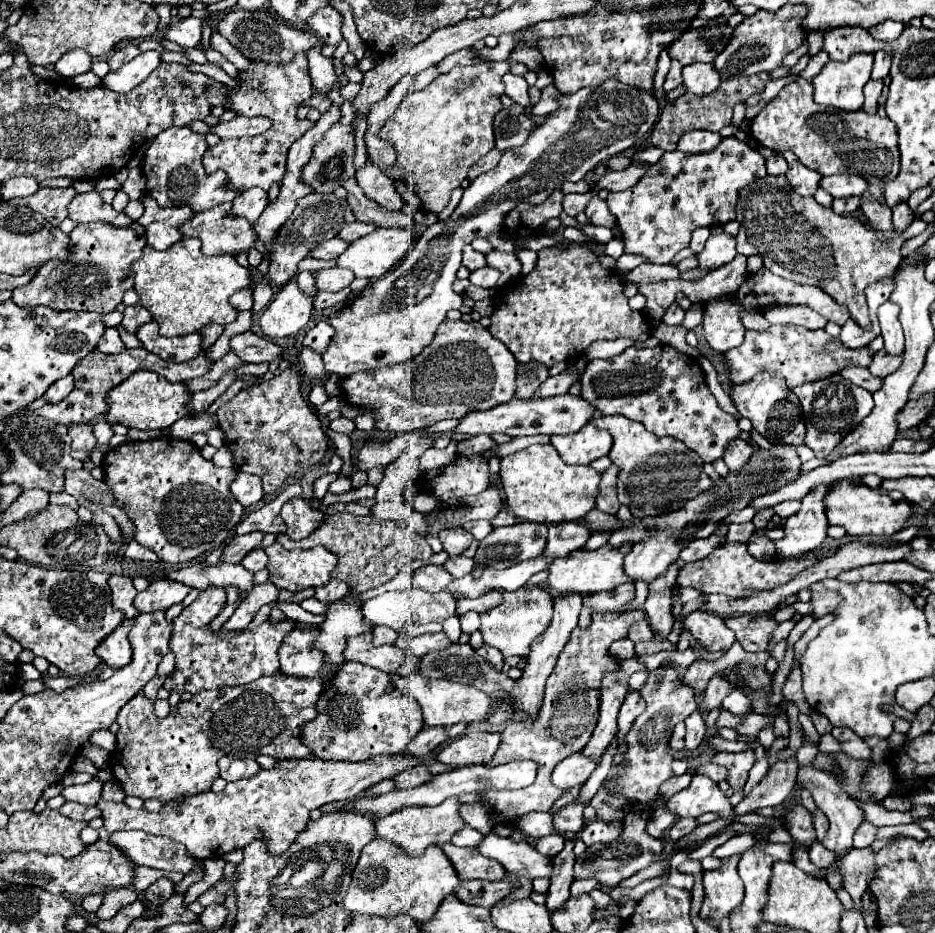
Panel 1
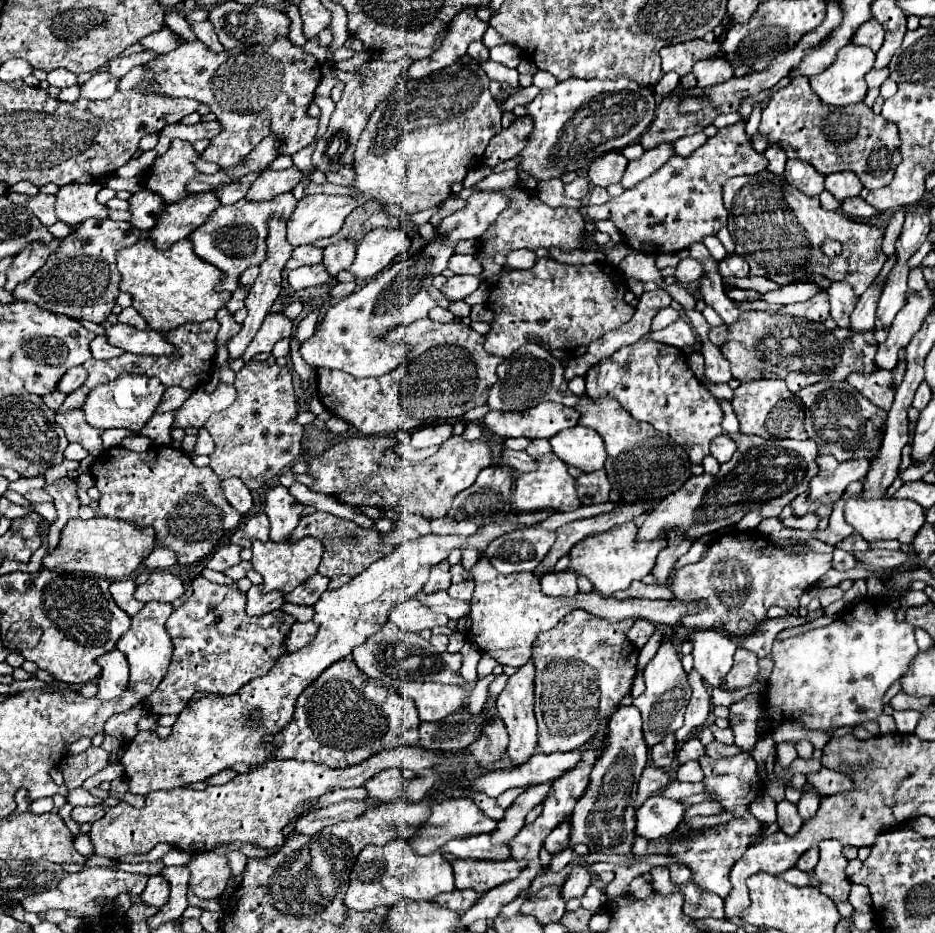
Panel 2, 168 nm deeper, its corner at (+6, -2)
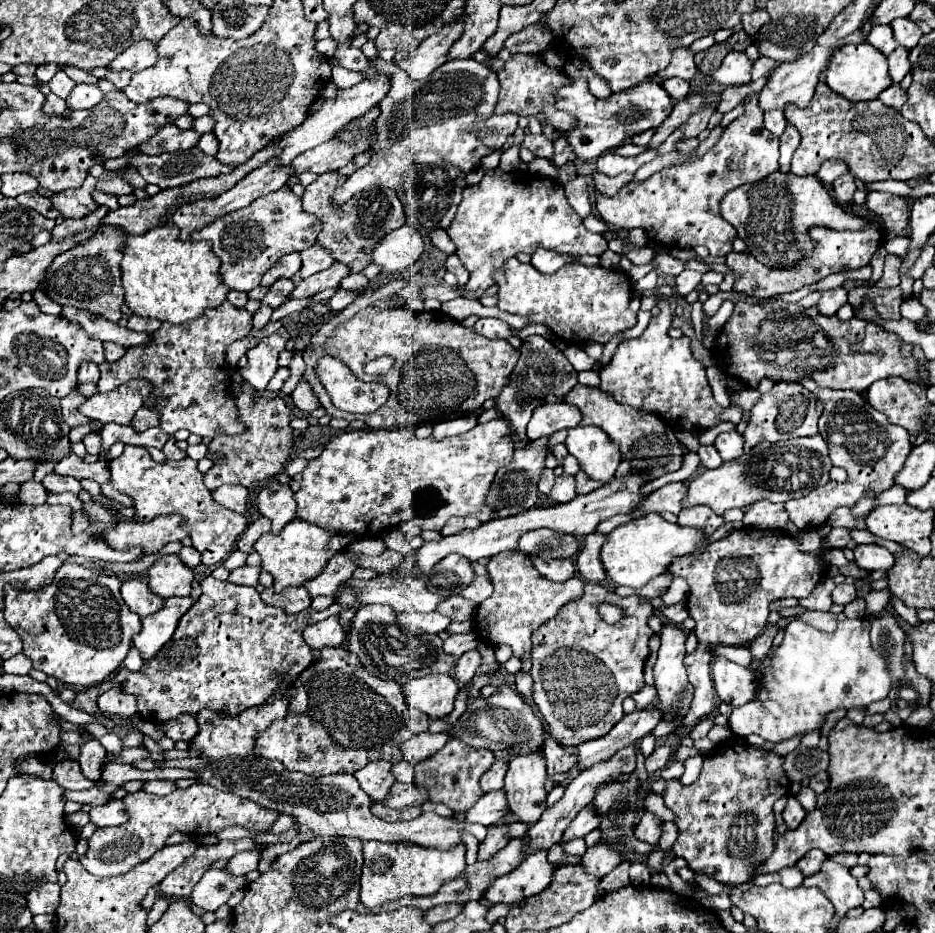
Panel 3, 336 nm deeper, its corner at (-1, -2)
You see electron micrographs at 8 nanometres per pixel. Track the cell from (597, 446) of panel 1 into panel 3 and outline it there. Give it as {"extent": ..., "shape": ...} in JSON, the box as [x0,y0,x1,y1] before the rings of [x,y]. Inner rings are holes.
{"extent":[565,426,621,482],"shape":[[[575,426],[569,430],[565,446],[577,458],[581,470],[593,478],[609,482],[621,462],[617,444],[597,426]]]}

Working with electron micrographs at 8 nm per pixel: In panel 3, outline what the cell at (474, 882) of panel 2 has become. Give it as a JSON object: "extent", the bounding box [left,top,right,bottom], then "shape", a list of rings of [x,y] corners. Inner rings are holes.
{"extent":[483,850,557,904],"shape":[[[545,850],[535,852],[529,858],[525,858],[525,862],[513,872],[495,878],[491,886],[485,890],[483,898],[487,898],[491,904],[521,902],[523,898],[539,894],[545,886],[549,886],[549,878],[553,876],[555,868],[557,866],[547,862]]]}

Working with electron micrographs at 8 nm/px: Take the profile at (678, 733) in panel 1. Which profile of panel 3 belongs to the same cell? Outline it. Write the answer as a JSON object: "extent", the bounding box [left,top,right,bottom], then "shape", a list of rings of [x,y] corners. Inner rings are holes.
{"extent":[645,746,675,776],"shape":[[[657,746],[655,752],[651,754],[651,758],[645,760],[645,768],[647,768],[647,774],[651,776],[655,770],[663,770],[669,760],[675,756],[675,750],[671,746]]]}

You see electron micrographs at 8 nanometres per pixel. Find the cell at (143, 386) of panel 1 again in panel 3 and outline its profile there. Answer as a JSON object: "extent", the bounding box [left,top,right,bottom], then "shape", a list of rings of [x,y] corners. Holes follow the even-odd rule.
{"extent":[81,380,153,426],"shape":[[[129,380],[107,394],[95,394],[87,398],[81,404],[81,412],[91,420],[99,420],[101,424],[115,422],[129,426],[135,418],[135,412],[151,394],[153,384],[149,380]]]}

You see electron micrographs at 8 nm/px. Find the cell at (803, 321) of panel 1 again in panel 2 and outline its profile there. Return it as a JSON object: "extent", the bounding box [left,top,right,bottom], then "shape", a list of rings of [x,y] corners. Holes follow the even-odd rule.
{"extent":[778,290,830,322],"shape":[[[820,290],[816,296],[812,296],[806,302],[800,304],[788,304],[782,310],[778,310],[780,314],[790,314],[790,316],[800,316],[800,318],[808,318],[814,322],[824,322],[830,316],[830,302],[826,298],[826,290]]]}

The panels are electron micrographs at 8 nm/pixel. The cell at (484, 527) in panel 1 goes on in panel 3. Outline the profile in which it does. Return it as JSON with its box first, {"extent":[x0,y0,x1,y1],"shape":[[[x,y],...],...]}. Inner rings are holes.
{"extent":[441,518,481,536],"shape":[[[449,518],[449,522],[443,526],[441,534],[443,536],[449,536],[449,534],[457,534],[459,530],[465,530],[465,528],[477,528],[481,526],[481,522],[477,518]]]}

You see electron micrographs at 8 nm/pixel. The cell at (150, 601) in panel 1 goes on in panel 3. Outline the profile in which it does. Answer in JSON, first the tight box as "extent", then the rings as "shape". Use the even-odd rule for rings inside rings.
{"extent":[149,556,193,598],"shape":[[[161,556],[149,568],[149,590],[161,598],[189,596],[193,572],[177,556]]]}

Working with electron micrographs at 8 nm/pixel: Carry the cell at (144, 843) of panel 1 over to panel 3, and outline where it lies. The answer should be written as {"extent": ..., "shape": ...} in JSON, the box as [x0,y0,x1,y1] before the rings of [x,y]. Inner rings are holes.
{"extent":[225,850,261,876],"shape":[[[245,850],[245,852],[237,852],[235,856],[231,856],[227,860],[225,872],[231,876],[245,876],[251,870],[257,870],[257,862],[259,862],[261,852],[259,850]]]}

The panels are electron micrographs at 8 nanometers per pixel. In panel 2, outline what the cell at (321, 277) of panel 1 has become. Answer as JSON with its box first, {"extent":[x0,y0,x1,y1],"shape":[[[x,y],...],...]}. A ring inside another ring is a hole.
{"extent":[288,262,330,290],"shape":[[[322,262],[318,266],[300,266],[292,272],[288,272],[288,282],[294,290],[302,290],[302,288],[310,288],[310,286],[322,286],[328,280],[330,280],[330,274]]]}

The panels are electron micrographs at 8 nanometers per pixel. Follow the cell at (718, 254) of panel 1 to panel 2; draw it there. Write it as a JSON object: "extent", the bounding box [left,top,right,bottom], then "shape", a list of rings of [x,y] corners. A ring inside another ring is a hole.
{"extent":[674,258,704,284],"shape":[[[684,258],[684,260],[680,260],[674,276],[676,276],[678,282],[690,284],[690,282],[700,280],[702,274],[704,274],[704,268],[702,268],[702,264],[700,264],[698,260],[694,260],[694,258]]]}

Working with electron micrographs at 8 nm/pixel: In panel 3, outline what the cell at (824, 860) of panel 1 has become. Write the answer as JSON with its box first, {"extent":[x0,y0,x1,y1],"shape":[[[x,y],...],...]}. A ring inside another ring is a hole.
{"extent":[797,850,827,876],"shape":[[[811,850],[811,852],[807,852],[807,854],[797,862],[797,868],[799,868],[805,876],[811,876],[811,874],[815,874],[815,872],[819,870],[819,866],[821,866],[821,862],[823,862],[825,858],[827,858],[825,852],[821,852],[821,850]]]}

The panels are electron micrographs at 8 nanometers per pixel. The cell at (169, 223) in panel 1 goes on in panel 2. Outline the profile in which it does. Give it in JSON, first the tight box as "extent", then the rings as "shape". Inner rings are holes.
{"extent":[148,194,220,248],"shape":[[[198,194],[190,198],[182,198],[182,202],[174,202],[166,206],[166,210],[158,216],[158,224],[148,232],[154,240],[156,248],[170,248],[182,238],[188,238],[198,226],[206,222],[206,218],[220,206],[214,194]]]}

